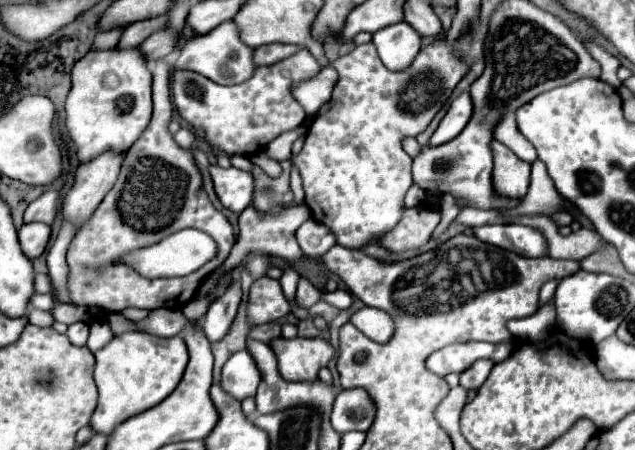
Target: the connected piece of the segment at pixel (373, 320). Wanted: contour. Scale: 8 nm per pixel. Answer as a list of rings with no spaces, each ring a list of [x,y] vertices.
[[[362,307],[360,311],[356,311],[350,317],[350,323],[356,325],[366,337],[378,341],[378,343],[386,343],[394,331],[390,331],[390,317],[386,311],[374,309],[374,307]]]

